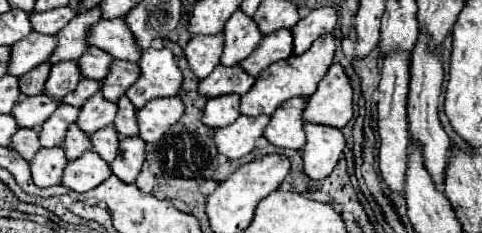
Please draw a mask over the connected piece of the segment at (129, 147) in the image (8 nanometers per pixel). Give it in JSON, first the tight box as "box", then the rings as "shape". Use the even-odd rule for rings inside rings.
{"box":[110,137,146,183],"shape":[[[140,137],[122,139],[120,143],[120,155],[116,161],[110,163],[112,173],[120,177],[124,183],[134,183],[138,173],[142,171],[142,165],[146,161],[146,143]]]}

